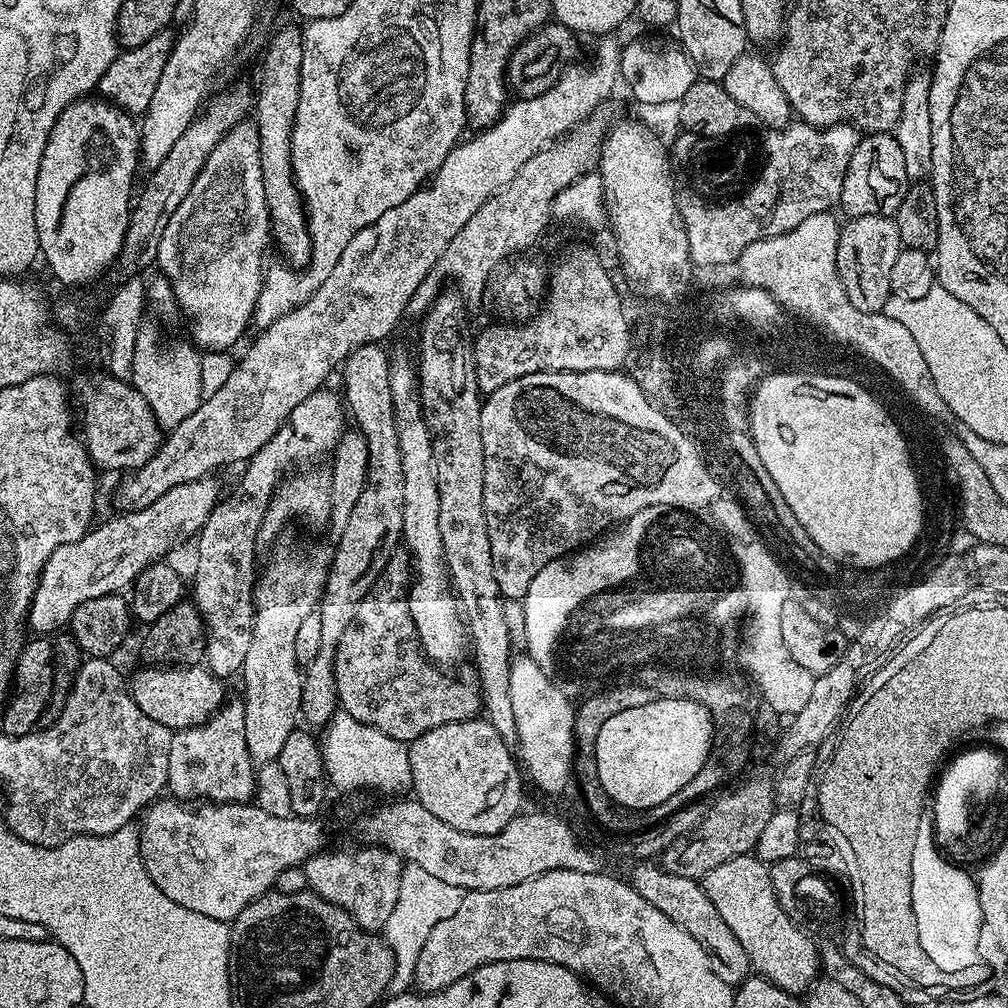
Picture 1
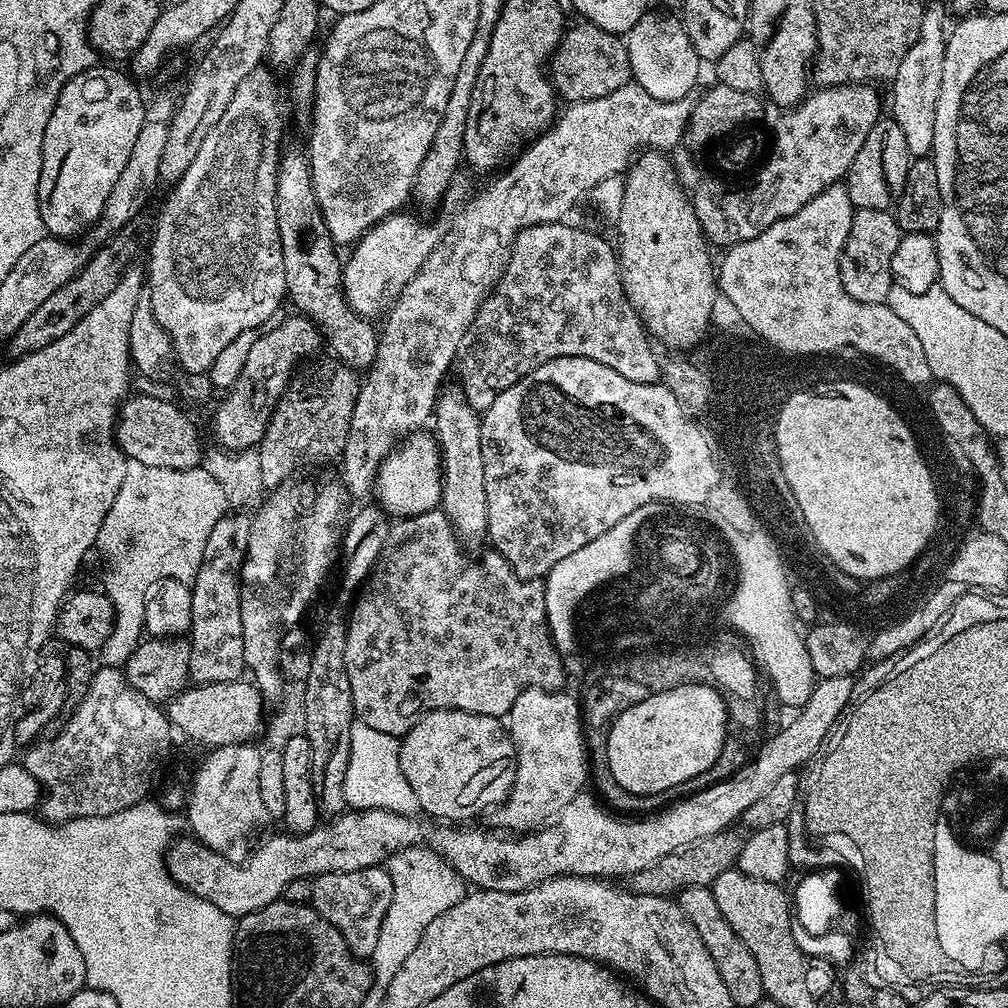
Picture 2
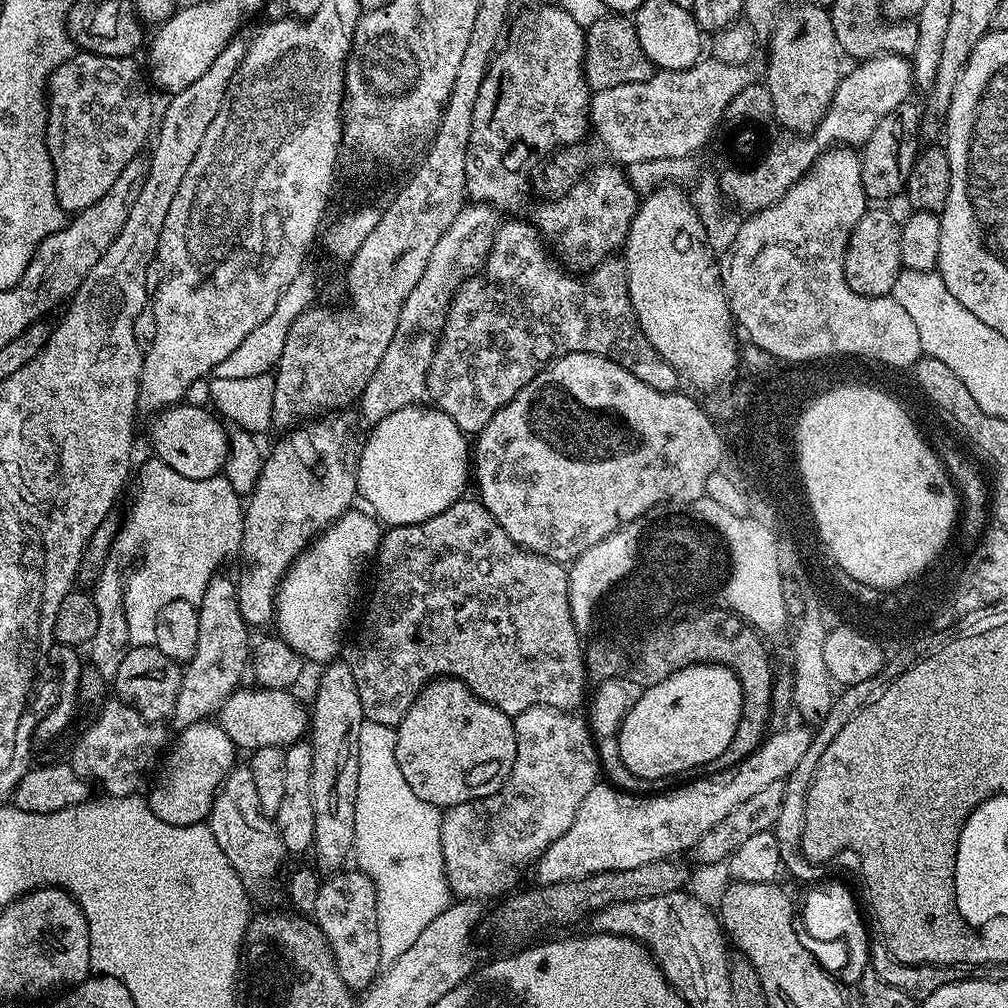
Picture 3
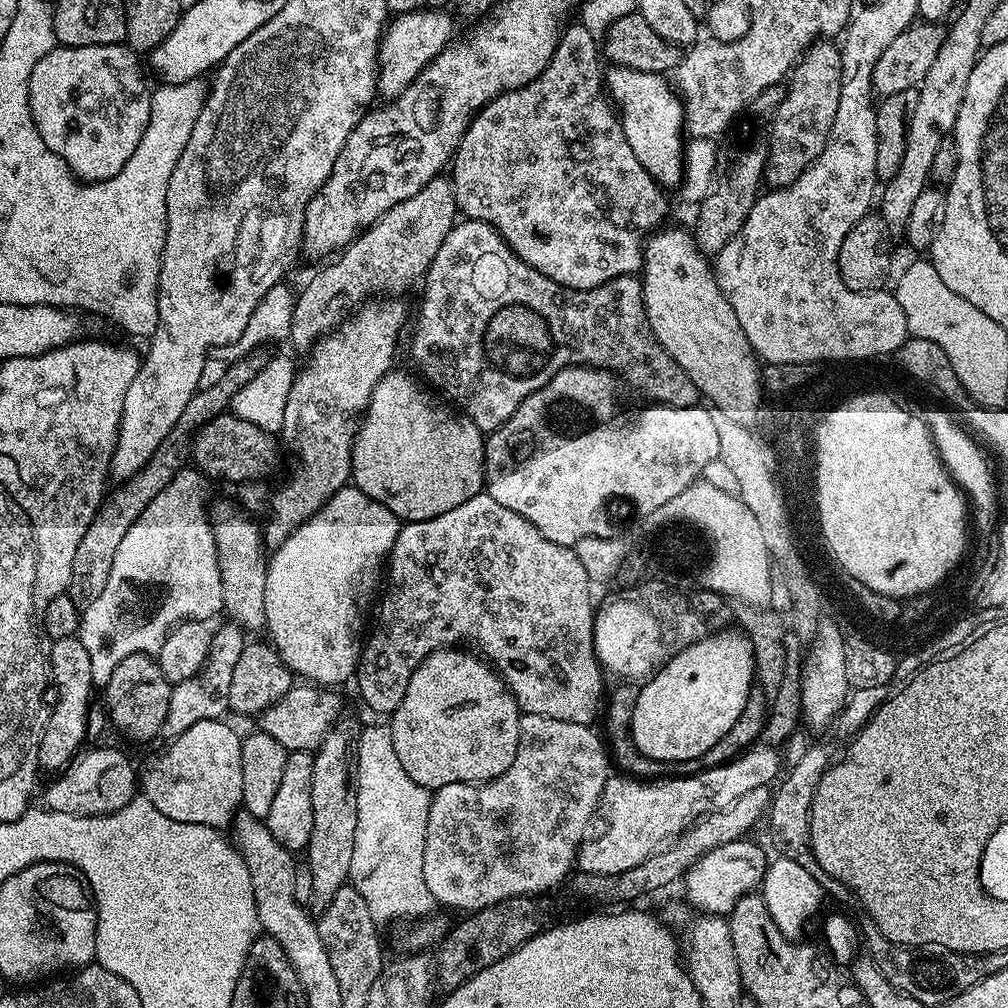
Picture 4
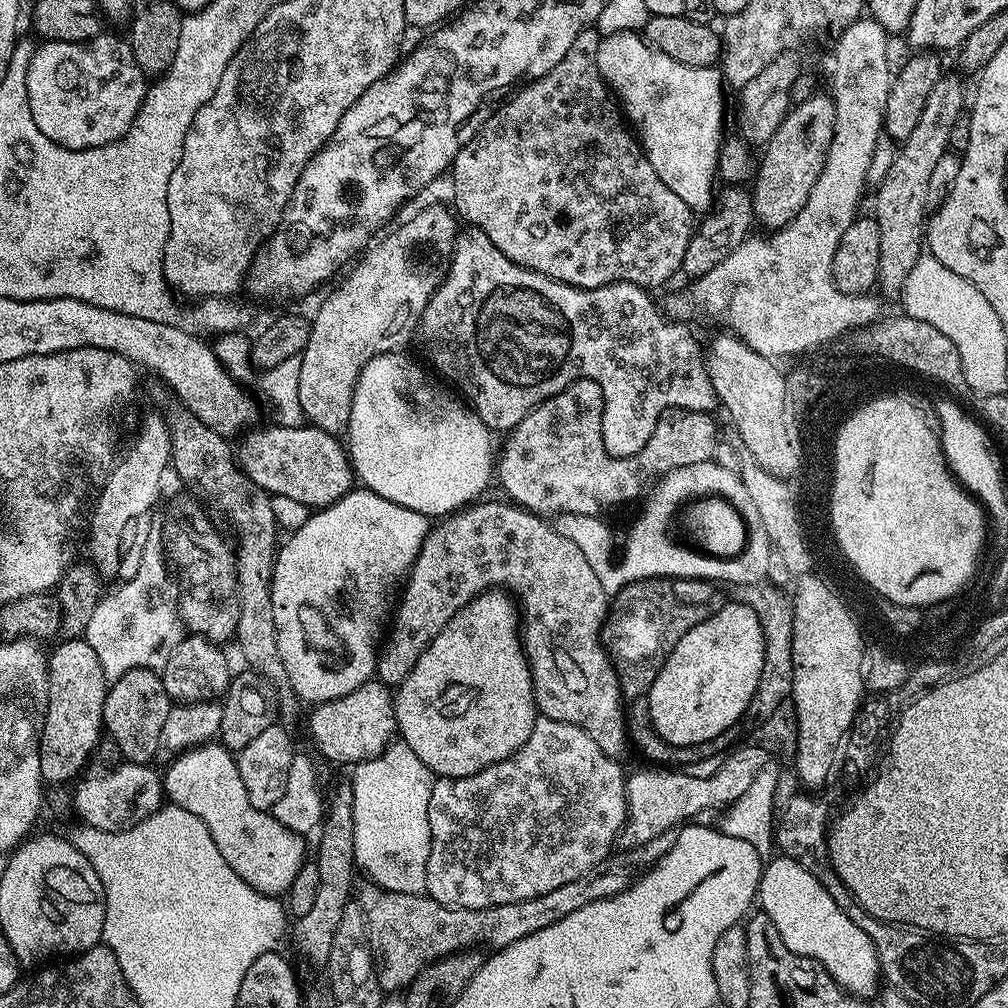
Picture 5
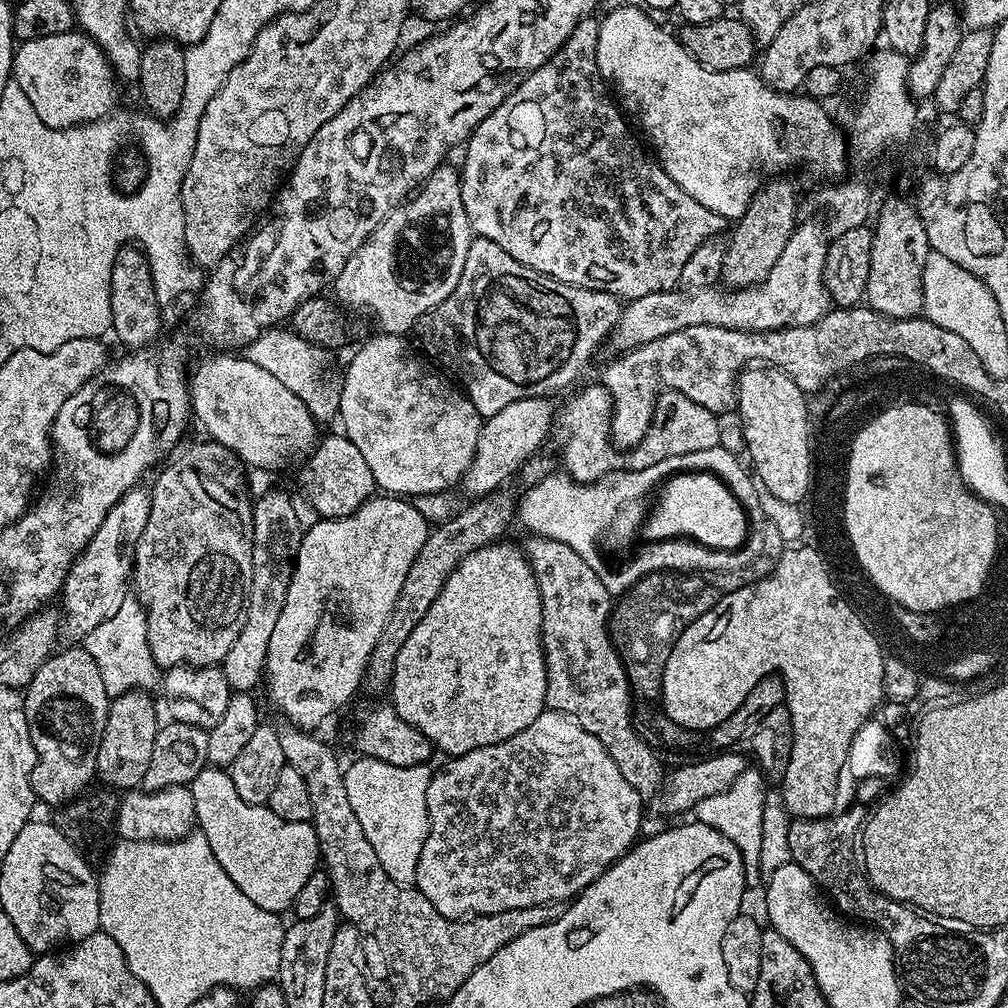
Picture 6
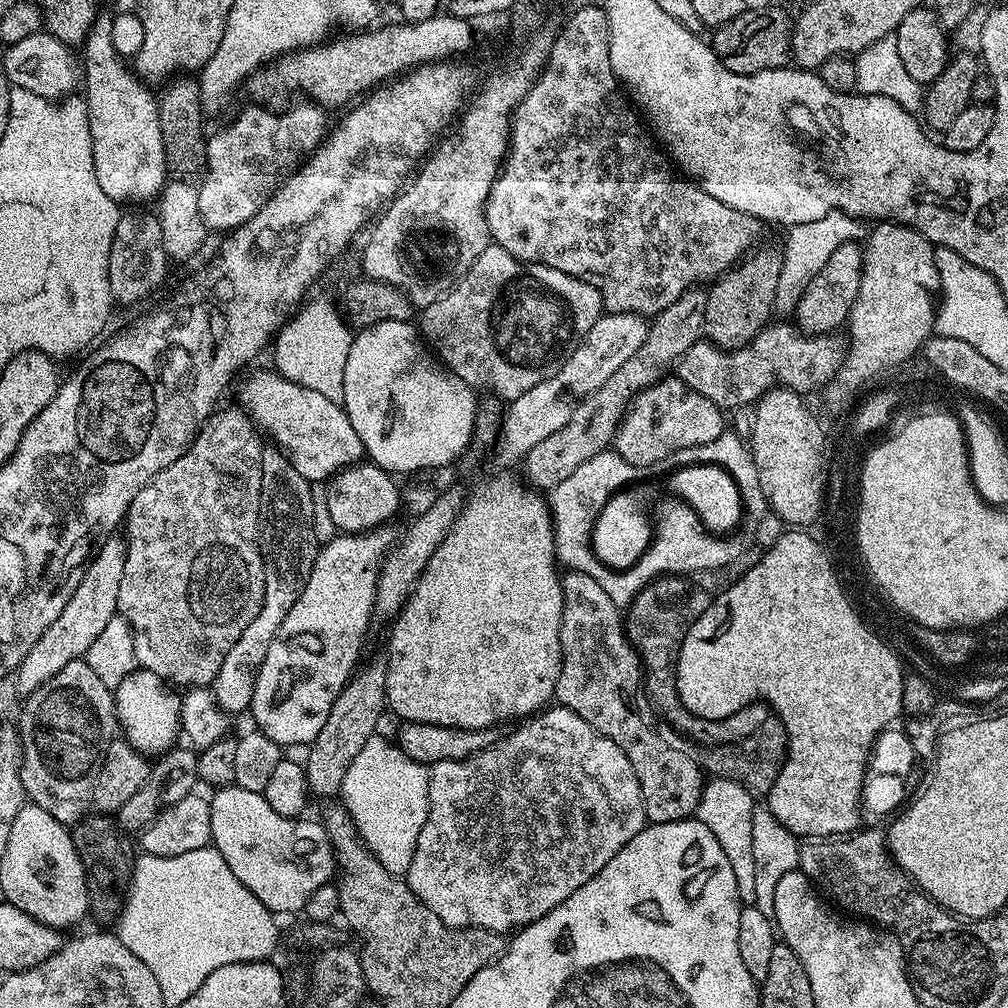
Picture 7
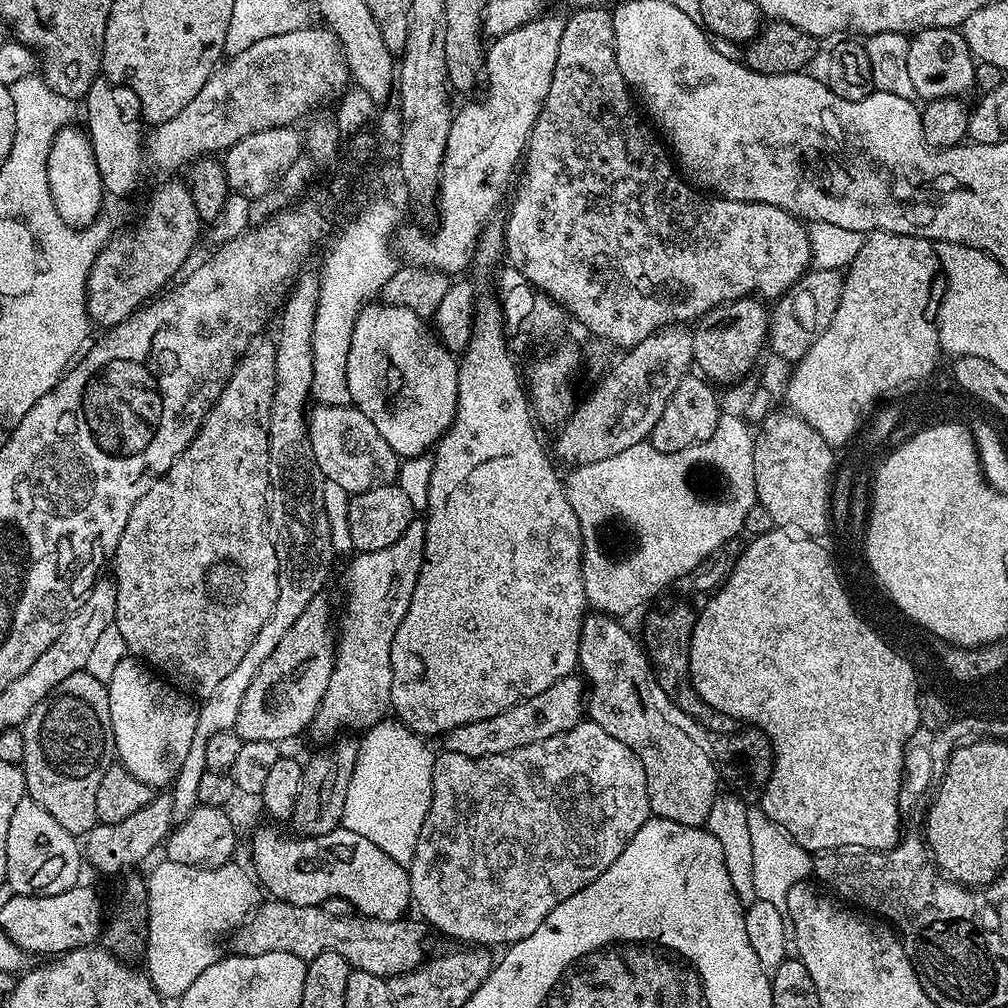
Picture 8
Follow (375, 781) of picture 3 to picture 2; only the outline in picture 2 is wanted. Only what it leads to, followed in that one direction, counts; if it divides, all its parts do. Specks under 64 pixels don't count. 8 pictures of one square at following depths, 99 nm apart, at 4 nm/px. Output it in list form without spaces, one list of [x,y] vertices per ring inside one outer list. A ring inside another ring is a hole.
[[[356,722],[350,730],[350,762],[346,766],[346,786],[344,787],[344,803],[349,809],[363,810],[377,808],[386,812],[411,813],[419,809],[418,798],[410,790],[410,782],[402,774],[400,765],[400,740],[390,734],[382,734],[382,730],[373,730],[371,726]],[[413,846],[391,853],[386,867],[394,882],[394,898],[390,898],[390,910],[386,918],[382,918],[378,946],[374,946],[374,954],[370,958],[372,992],[376,994],[383,994],[390,982],[394,982],[394,974],[398,974],[402,962],[406,962],[406,958],[410,958],[410,953],[418,947],[422,934],[426,934],[426,926],[430,926],[438,914],[446,914],[452,904],[466,895],[465,881],[431,847]]]

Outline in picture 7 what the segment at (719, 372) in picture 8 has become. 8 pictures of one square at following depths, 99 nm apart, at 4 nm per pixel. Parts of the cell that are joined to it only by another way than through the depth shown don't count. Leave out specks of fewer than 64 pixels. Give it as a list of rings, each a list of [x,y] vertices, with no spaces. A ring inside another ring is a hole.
[[[779,247],[759,248],[749,251],[739,264],[729,268],[707,289],[703,335],[718,348],[742,347],[773,319],[772,306],[783,255]]]

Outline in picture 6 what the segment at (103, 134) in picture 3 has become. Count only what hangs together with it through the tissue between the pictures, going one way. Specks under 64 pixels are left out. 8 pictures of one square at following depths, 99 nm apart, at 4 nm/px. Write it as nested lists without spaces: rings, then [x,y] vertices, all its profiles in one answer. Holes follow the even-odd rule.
[[[73,30],[66,34],[50,34],[46,38],[23,41],[12,57],[11,79],[22,86],[22,94],[30,98],[30,106],[34,106],[38,118],[42,118],[42,122],[51,128],[75,128],[78,124],[100,122],[113,115],[117,77],[103,50],[83,31]]]

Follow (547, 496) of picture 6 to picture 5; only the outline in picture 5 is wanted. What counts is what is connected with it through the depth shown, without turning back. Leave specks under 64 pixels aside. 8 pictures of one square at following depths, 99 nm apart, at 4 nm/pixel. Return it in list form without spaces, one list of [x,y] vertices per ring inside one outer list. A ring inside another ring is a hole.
[[[713,459],[706,462],[694,462],[694,466],[678,466],[676,470],[670,470],[655,481],[654,487],[647,496],[648,501],[644,504],[644,513],[633,522],[632,529],[628,532],[628,541],[623,541],[622,544],[624,553],[618,554],[616,558],[612,556],[614,556],[614,549],[618,547],[618,540],[612,537],[611,526],[603,524],[600,516],[583,516],[566,512],[557,519],[560,521],[555,521],[554,527],[566,538],[570,538],[570,542],[574,542],[578,550],[582,550],[586,562],[590,562],[594,574],[598,574],[598,582],[602,582],[607,592],[615,594],[626,585],[633,584],[635,580],[668,578],[671,577],[671,572],[676,572],[679,568],[684,568],[688,576],[696,575],[704,580],[722,580],[721,582],[727,583],[755,583],[758,578],[766,576],[768,552],[765,548],[764,528],[761,527],[756,508],[752,507],[748,492],[744,490],[743,478],[739,471],[720,466]],[[708,488],[714,492],[726,494],[740,506],[740,510],[746,512],[748,522],[750,522],[750,526],[742,530],[746,538],[746,554],[740,554],[738,558],[720,560],[720,558],[710,558],[714,554],[708,554],[708,548],[696,552],[683,552],[682,545],[678,544],[674,538],[670,538],[668,532],[664,532],[666,520],[670,512],[676,508],[676,504],[690,490],[704,492]]]

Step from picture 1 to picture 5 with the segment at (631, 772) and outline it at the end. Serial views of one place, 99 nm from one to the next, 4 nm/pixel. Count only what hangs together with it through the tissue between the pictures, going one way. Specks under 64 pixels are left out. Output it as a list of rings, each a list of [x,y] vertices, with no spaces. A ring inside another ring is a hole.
[[[722,603],[721,609],[712,617],[682,634],[678,646],[668,653],[659,674],[652,677],[652,685],[646,693],[651,731],[667,744],[692,749],[695,744],[710,742],[710,738],[718,738],[718,734],[735,729],[736,719],[747,713],[748,704],[758,686],[763,660],[754,610],[742,603]]]

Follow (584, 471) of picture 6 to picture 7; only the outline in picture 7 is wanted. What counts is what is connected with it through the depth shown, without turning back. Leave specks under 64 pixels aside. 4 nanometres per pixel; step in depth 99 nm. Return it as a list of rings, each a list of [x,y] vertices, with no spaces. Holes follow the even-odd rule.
[[[665,378],[635,396],[620,421],[614,441],[625,460],[635,468],[656,464],[670,454],[687,448],[706,446],[726,431],[725,413],[710,398],[698,394],[678,378]]]

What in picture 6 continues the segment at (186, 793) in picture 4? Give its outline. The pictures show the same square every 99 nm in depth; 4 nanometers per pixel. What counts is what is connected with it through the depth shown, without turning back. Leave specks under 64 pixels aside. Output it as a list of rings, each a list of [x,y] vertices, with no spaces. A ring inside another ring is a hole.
[[[206,767],[194,778],[190,785],[194,794],[194,808],[199,831],[204,833],[206,842],[210,842],[210,850],[214,850],[214,858],[230,874],[230,882],[254,902],[254,906],[262,906],[262,910],[284,914],[293,907],[298,892],[306,884],[306,880],[314,875],[321,863],[320,844],[316,841],[316,830],[309,821],[286,822],[278,818],[263,804],[248,804],[234,790],[234,782],[231,775],[225,769],[218,767]]]

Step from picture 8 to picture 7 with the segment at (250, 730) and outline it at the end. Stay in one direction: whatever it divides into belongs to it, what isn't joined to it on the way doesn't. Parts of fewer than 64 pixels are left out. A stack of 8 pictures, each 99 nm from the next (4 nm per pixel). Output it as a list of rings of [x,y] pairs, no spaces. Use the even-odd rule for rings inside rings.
[[[385,526],[363,534],[336,534],[317,551],[310,578],[302,594],[298,594],[298,602],[294,602],[282,626],[278,626],[278,634],[274,634],[270,650],[266,650],[266,658],[260,663],[258,678],[254,682],[250,717],[256,723],[253,725],[274,743],[281,746],[310,745],[325,725],[335,700],[357,671],[356,662],[364,646],[364,635],[374,621],[380,565],[398,540],[397,533],[390,529]]]

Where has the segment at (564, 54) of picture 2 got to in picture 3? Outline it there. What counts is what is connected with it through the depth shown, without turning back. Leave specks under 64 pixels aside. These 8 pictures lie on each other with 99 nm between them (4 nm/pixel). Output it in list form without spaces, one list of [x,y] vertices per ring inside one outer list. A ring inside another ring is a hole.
[[[607,14],[601,20],[587,25],[584,33],[584,77],[593,93],[610,86],[622,86],[630,82],[649,80],[654,66],[646,58],[638,42],[635,23],[624,14]]]

